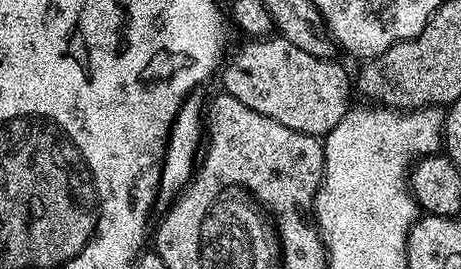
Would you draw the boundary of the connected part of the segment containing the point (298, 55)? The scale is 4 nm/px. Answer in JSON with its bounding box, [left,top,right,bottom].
[221,38,353,138]

